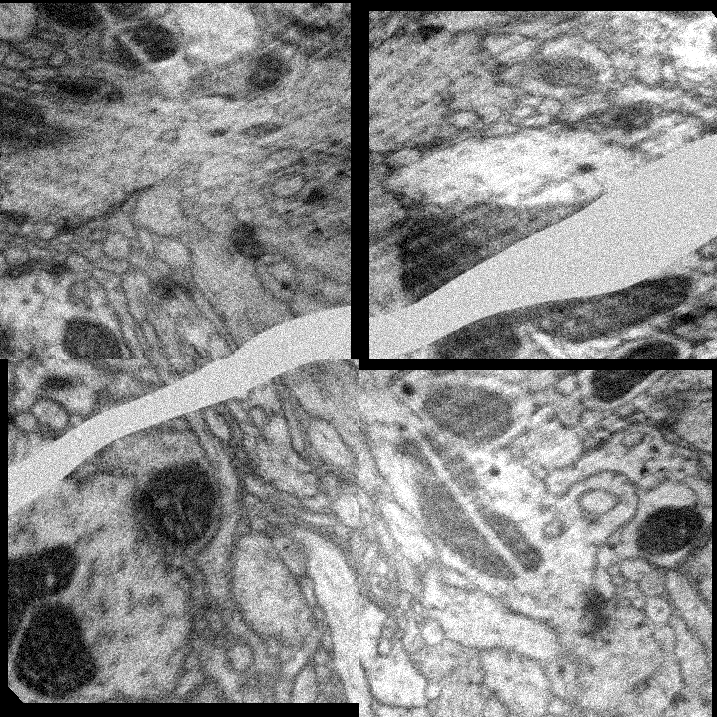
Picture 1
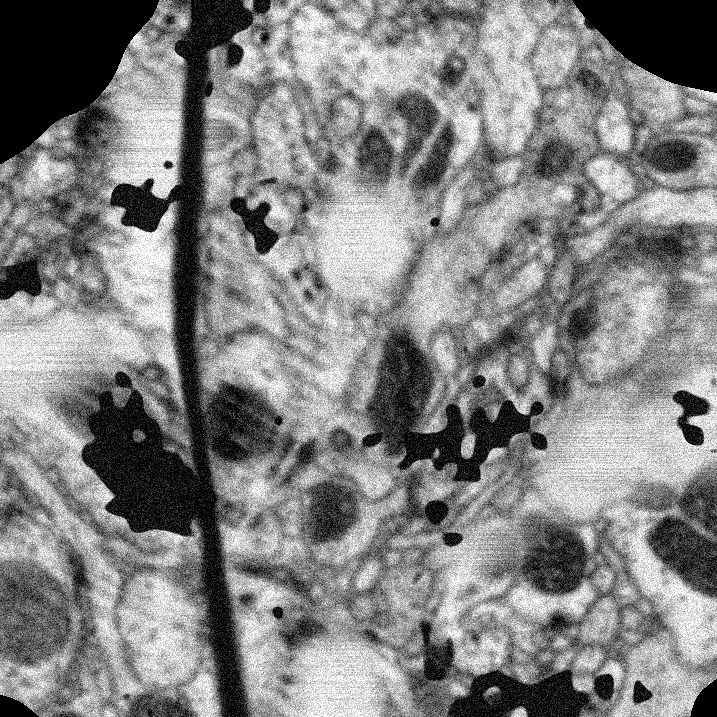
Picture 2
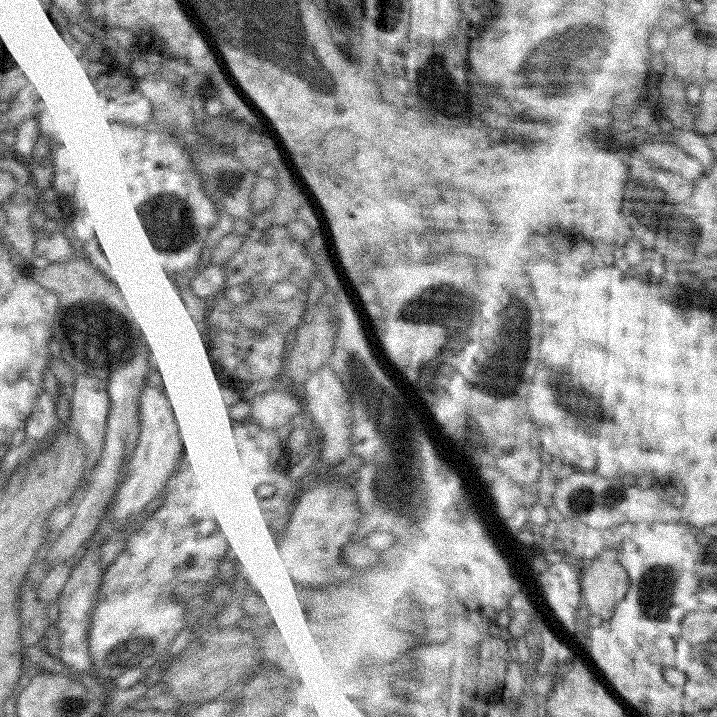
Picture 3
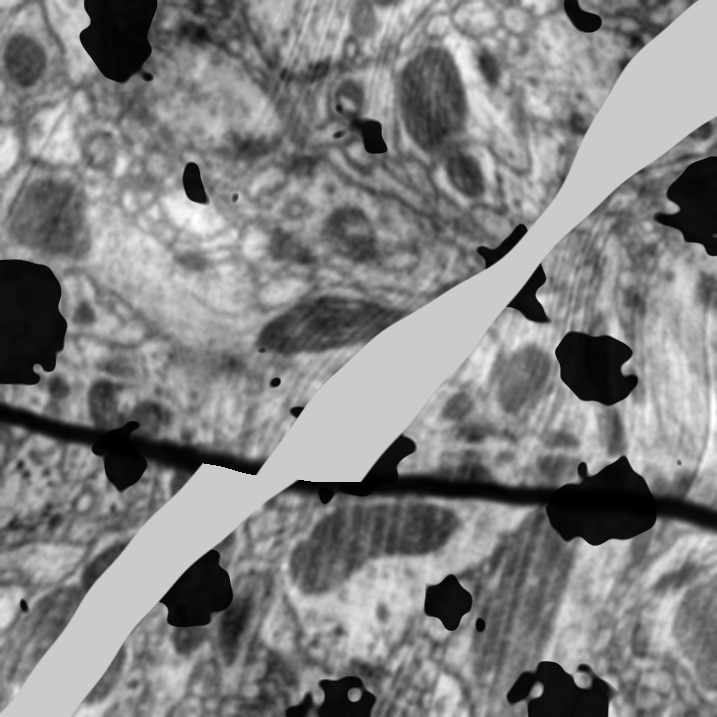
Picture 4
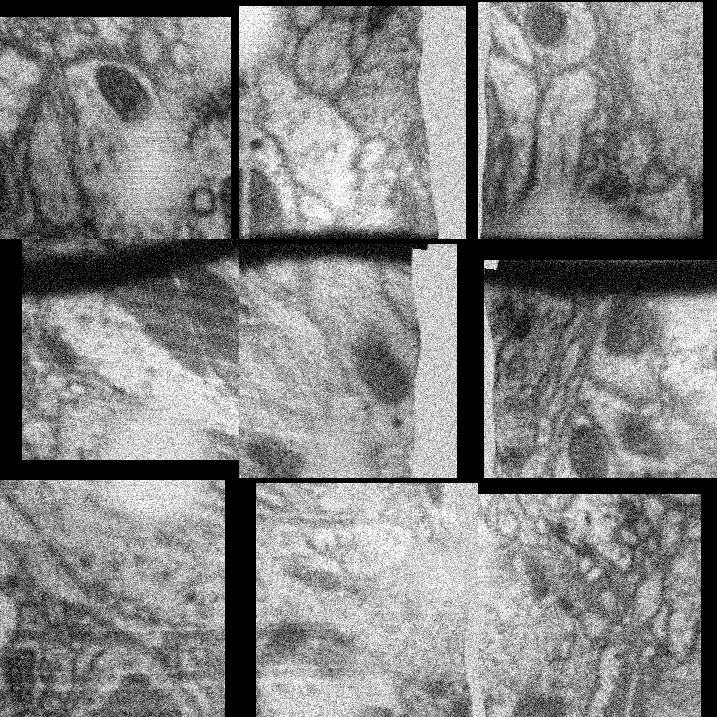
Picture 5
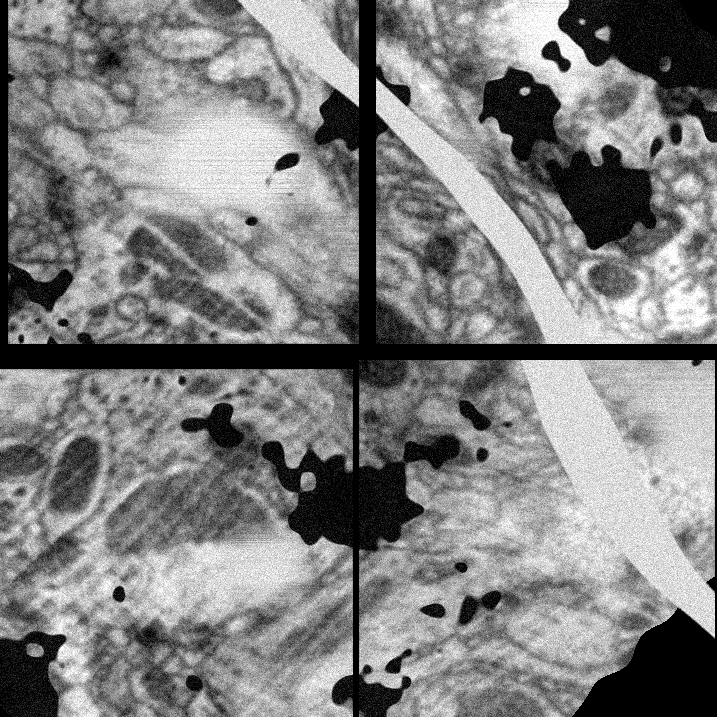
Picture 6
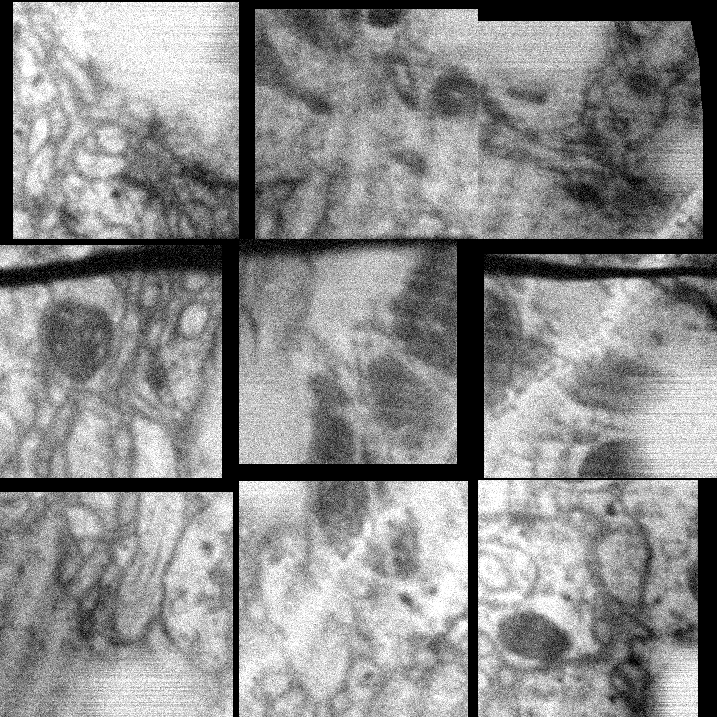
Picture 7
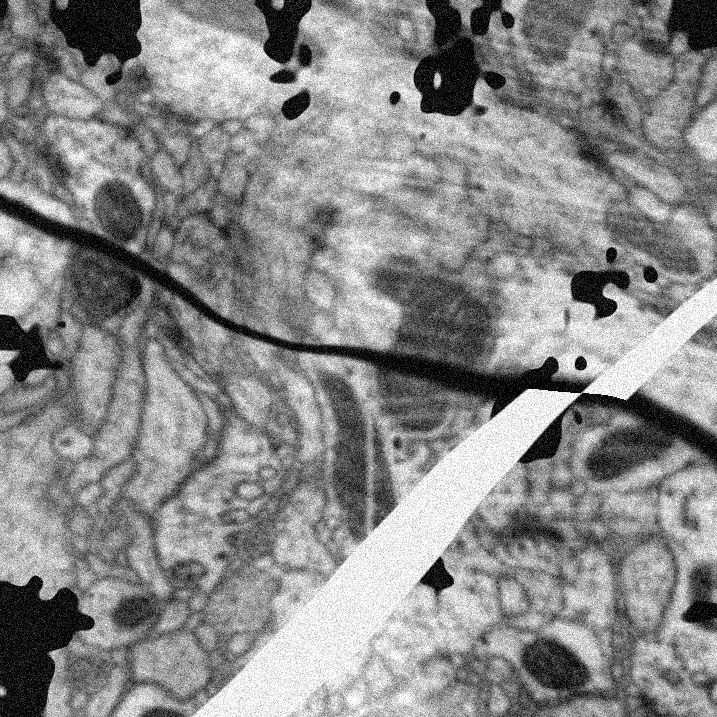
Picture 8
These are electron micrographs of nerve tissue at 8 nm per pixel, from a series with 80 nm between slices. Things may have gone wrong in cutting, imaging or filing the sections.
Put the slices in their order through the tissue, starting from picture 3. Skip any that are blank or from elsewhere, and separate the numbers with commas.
3, 8, 7, 1, 5, 6, 2, 4

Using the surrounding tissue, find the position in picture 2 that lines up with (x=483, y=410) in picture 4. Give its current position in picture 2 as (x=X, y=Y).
(x=327, y=465)

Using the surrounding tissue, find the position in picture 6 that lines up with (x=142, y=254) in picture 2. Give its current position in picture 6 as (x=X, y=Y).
(x=163, y=587)

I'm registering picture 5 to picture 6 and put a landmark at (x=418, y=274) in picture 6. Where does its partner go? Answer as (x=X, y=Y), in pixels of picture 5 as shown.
(x=499, y=329)

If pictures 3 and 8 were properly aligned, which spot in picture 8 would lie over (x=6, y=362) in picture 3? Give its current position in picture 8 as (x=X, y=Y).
(x=14, y=304)

